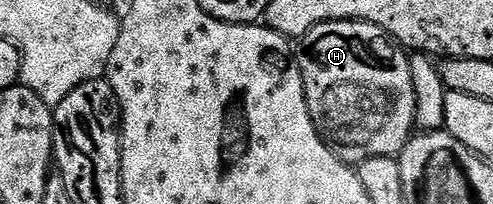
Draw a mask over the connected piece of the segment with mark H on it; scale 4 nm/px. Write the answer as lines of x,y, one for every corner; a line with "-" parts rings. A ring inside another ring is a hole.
364,20
325,22
301,38
303,57
298,57
303,72
305,98
317,134
341,162
358,166
369,158
398,157
415,128
413,78
409,75
409,56
386,32

